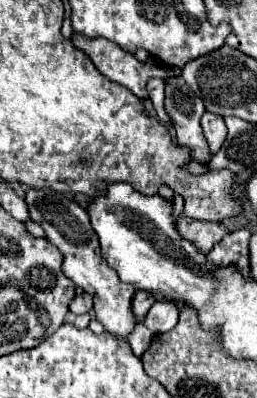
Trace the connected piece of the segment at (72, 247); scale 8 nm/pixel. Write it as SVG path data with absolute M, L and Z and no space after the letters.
M29 189L25 195L25 201L29 205L31 219L35 223L41 223L41 227L47 233L47 239L63 253L63 273L77 287L81 287L83 291L93 295L95 317L103 323L105 331L127 341L137 323L133 309L131 309L131 299L135 295L135 287L121 283L117 279L117 273L111 267L107 267L107 263L101 259L97 235L91 229L89 217L83 211L83 207L71 199L65 199L63 195L59 195L55 191L49 191L49 189Z

